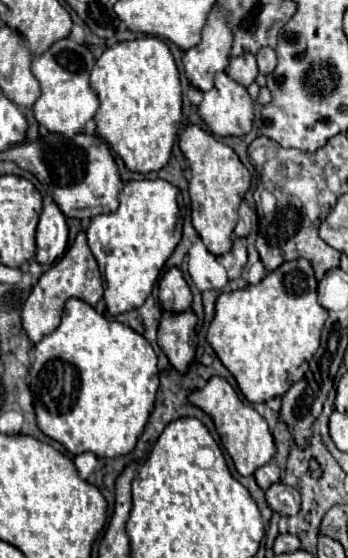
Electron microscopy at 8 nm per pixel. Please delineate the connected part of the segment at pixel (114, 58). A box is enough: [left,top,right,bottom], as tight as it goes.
[91,36,181,174]

